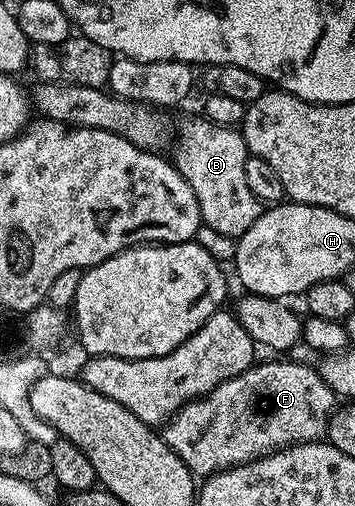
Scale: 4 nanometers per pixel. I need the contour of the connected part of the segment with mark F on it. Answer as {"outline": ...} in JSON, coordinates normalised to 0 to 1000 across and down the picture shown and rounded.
{"outline":[[[735,715],[676,735],[676,743],[654,743],[654,751],[631,751],[631,759],[597,767],[597,775],[572,787],[521,794],[501,816],[465,836],[468,875],[552,941],[617,937],[735,899],[797,889],[831,874],[893,874],[915,860],[918,836],[946,808],[946,781],[941,769],[896,741],[893,729],[851,715]]]}

